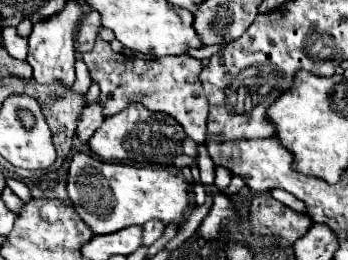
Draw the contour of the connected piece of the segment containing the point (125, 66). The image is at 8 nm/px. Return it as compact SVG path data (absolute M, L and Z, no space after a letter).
M101 38L95 42L93 50L87 52L85 64L91 72L91 78L99 84L101 94L99 102L105 110L105 116L113 116L127 108L129 104L137 102L143 104L151 112L171 114L185 130L189 138L197 144L205 142L207 134L207 98L203 94L203 86L199 82L201 62L183 54L181 58L157 58L157 60L143 60L135 56L117 54L111 50L109 42Z

